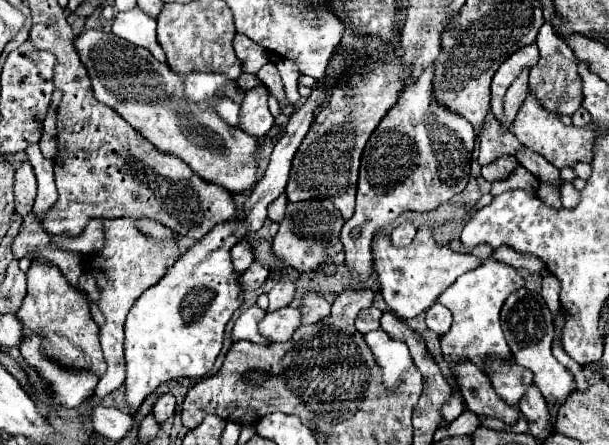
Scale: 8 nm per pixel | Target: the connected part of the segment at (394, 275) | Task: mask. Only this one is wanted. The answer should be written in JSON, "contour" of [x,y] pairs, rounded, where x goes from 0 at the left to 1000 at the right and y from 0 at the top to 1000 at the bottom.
{"contour":[[[704,490],[701,499],[688,508],[681,539],[662,557],[645,553],[642,535],[632,526],[616,530],[609,548],[612,593],[622,616],[622,634],[626,634],[626,661],[639,697],[649,701],[662,719],[681,715],[685,706],[701,697],[718,674],[718,665],[727,652],[734,652],[734,643],[741,643],[747,625],[754,625],[754,616],[764,616],[767,607],[780,607],[780,598],[793,589],[790,580],[780,580],[773,571],[747,566],[737,557],[721,557],[711,539],[711,512],[714,512],[714,494]]]}

